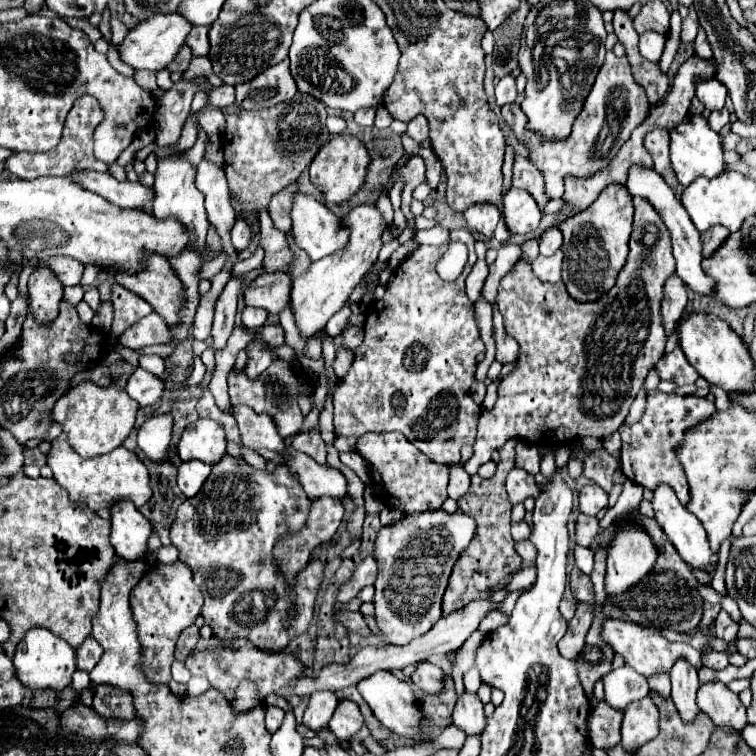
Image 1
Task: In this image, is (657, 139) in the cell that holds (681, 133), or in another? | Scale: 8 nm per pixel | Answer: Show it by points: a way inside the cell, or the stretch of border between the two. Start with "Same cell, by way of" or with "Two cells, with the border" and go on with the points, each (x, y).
Two cells, with the border (669, 129), (669, 157), (671, 160), (672, 168), (674, 169), (674, 172), (676, 173), (677, 179), (680, 181), (680, 184)

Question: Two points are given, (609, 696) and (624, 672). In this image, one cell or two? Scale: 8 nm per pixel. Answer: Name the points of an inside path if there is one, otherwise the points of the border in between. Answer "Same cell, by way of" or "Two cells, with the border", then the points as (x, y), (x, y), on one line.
Same cell, by way of (619, 684)

